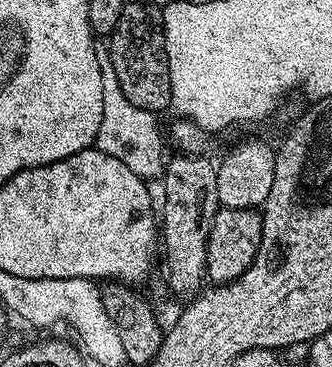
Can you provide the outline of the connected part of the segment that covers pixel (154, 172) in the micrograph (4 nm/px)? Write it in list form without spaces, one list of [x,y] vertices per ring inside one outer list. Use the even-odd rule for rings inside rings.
[[[103,36],[94,37],[93,47],[95,56],[98,57],[103,83],[103,115],[94,147],[105,155],[114,156],[115,160],[122,161],[131,172],[146,182],[151,182],[153,178],[160,179],[167,165],[167,153],[163,150],[164,137],[157,124],[158,117],[152,111],[136,108],[124,95],[115,68],[112,67],[108,39]]]

